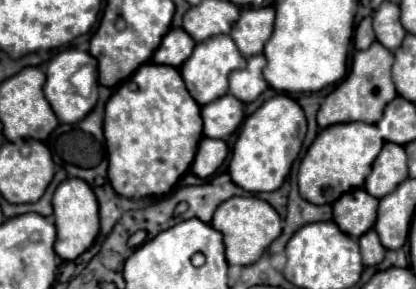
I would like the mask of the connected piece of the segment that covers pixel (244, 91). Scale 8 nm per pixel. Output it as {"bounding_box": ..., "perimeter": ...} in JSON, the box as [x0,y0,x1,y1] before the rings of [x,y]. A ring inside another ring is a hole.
{"bounding_box":[230,55,268,103],"perimeter":[[[254,55],[248,59],[248,65],[230,75],[230,93],[236,95],[242,103],[252,103],[258,95],[268,87],[262,77],[262,69],[266,65],[264,55]]]}

